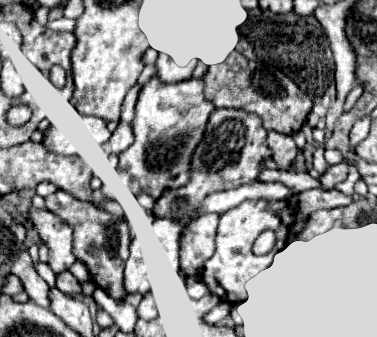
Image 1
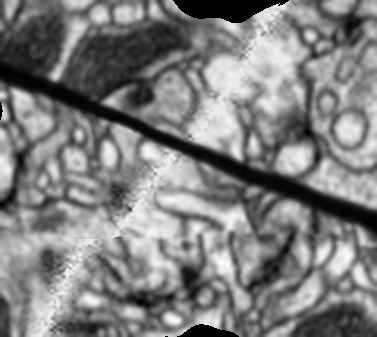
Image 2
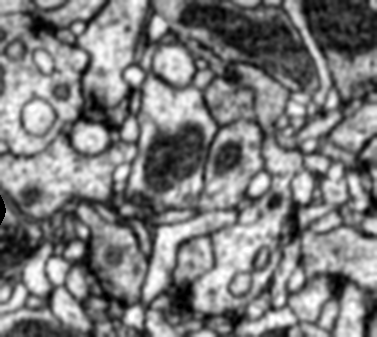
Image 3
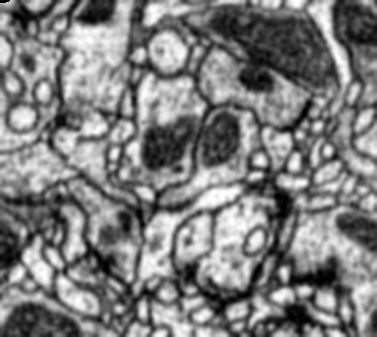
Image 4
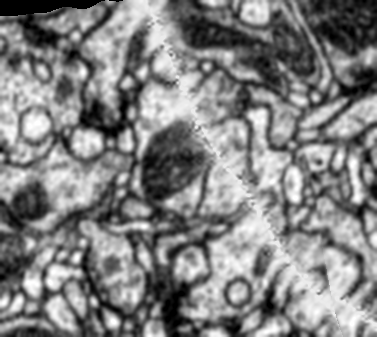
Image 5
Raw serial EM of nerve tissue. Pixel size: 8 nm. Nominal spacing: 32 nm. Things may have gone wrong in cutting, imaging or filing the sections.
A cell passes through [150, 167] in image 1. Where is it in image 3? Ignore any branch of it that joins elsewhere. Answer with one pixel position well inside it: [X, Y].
[176, 131]

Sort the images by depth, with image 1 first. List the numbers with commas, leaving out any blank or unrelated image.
1, 4, 2, 3, 5

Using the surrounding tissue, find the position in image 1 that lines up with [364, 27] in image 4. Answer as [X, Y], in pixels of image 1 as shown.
[370, 30]

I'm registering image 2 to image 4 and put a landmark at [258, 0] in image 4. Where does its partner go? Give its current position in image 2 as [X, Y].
[134, 15]

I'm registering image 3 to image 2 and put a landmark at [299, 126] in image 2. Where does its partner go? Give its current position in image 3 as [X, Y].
[87, 112]

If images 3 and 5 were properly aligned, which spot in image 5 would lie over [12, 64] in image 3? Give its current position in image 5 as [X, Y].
[10, 73]

